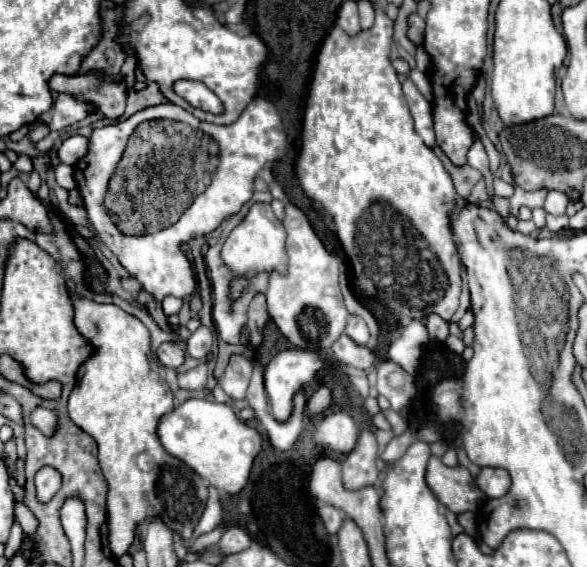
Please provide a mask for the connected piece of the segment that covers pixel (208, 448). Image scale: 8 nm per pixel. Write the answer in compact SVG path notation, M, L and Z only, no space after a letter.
M186 400L170 414L162 416L158 436L168 454L176 456L204 480L208 480L208 484L218 490L226 490L228 494L240 494L244 490L254 458L262 450L260 432L240 420L230 406L214 400Z

